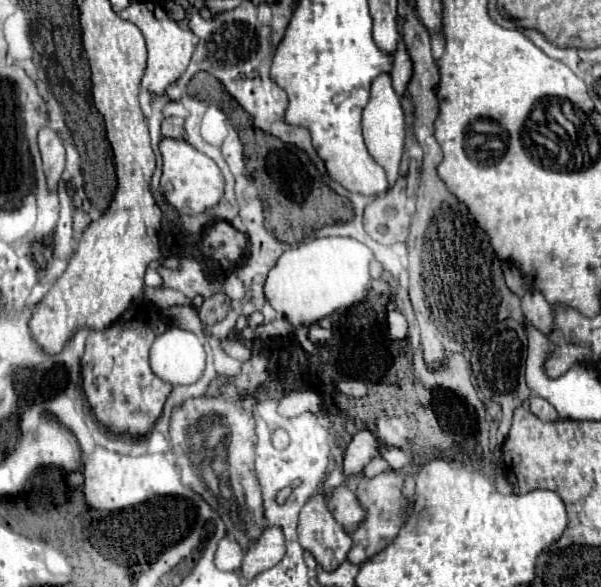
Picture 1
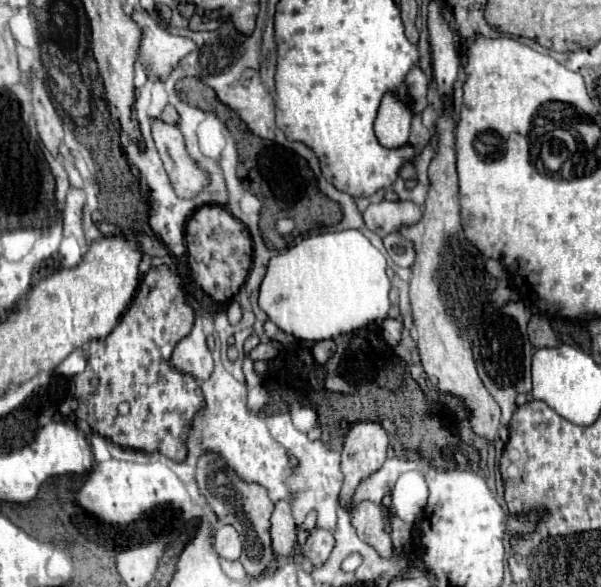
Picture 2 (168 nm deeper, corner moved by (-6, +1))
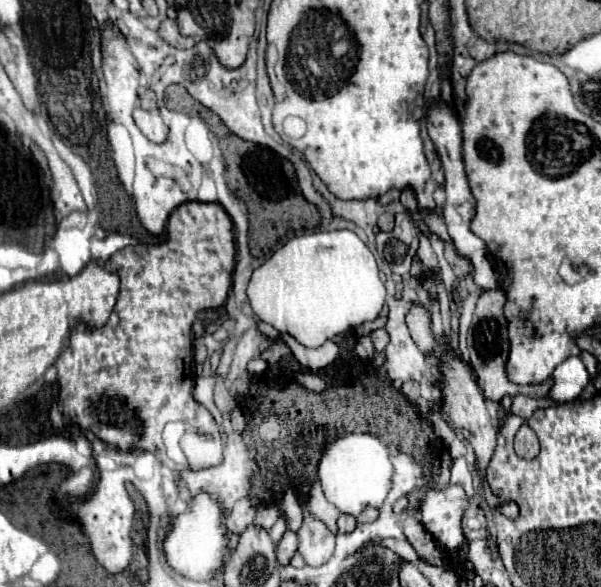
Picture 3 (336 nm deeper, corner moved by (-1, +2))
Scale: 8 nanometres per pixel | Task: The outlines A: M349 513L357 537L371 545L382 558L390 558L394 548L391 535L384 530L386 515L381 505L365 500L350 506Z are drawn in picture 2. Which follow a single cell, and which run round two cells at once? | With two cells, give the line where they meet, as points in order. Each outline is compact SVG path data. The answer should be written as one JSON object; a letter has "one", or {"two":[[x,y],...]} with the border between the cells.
{"A":"one"}

